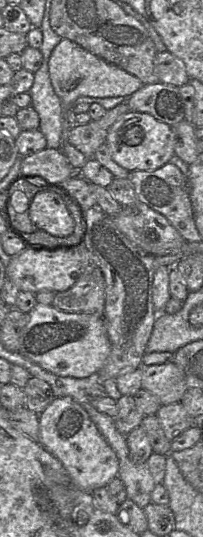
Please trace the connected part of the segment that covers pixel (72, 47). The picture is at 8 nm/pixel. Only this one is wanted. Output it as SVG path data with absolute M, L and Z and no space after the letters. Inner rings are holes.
M62 39L53 49L49 59L49 76L63 106L61 145L67 142L69 130L75 126L72 109L79 97L128 98L143 86L139 78L97 57L69 39Z

